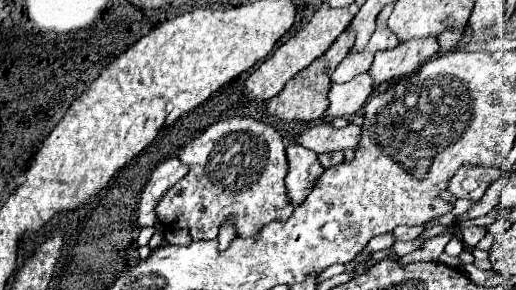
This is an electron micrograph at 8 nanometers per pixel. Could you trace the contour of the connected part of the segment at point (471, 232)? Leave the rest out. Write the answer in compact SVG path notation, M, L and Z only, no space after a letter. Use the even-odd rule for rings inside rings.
M470 225L462 231L462 239L468 247L474 247L484 235L486 235L486 227L476 227L476 225Z

